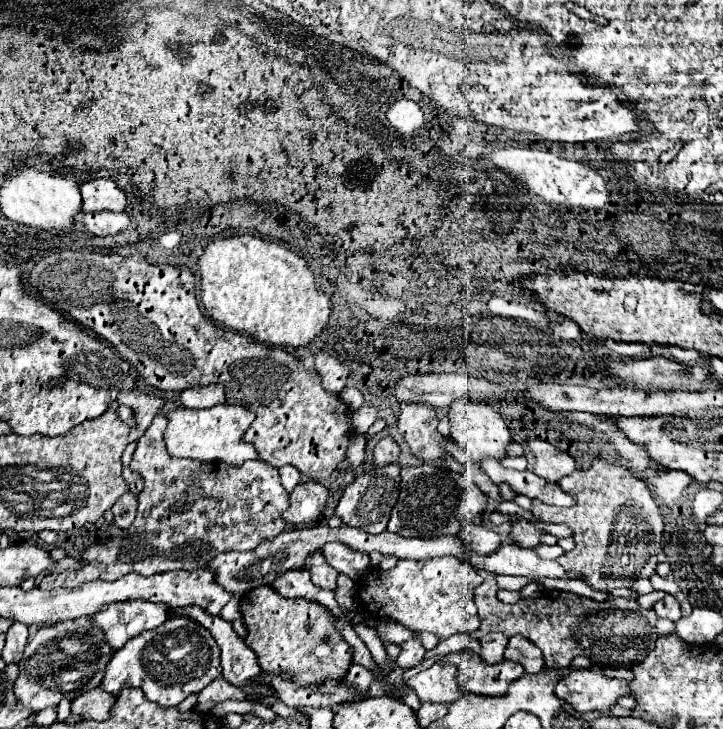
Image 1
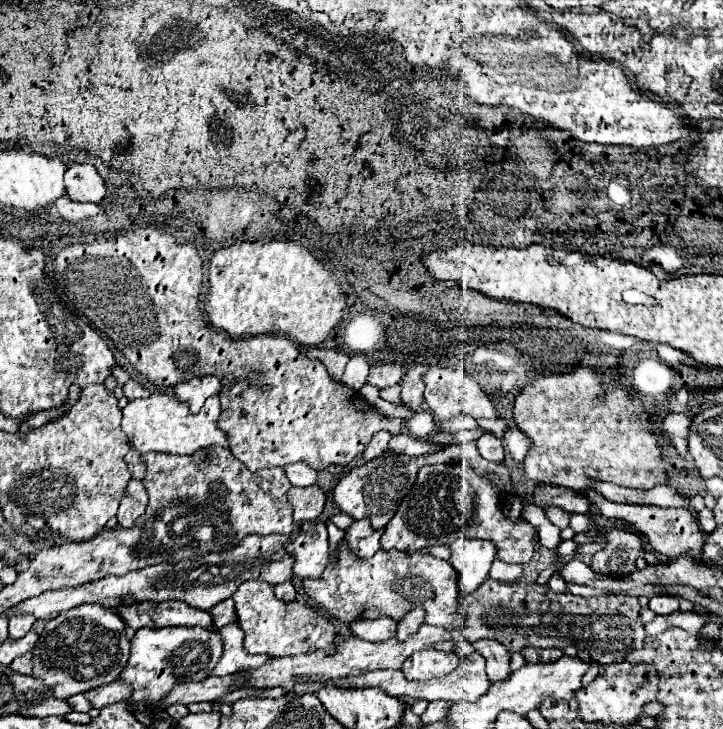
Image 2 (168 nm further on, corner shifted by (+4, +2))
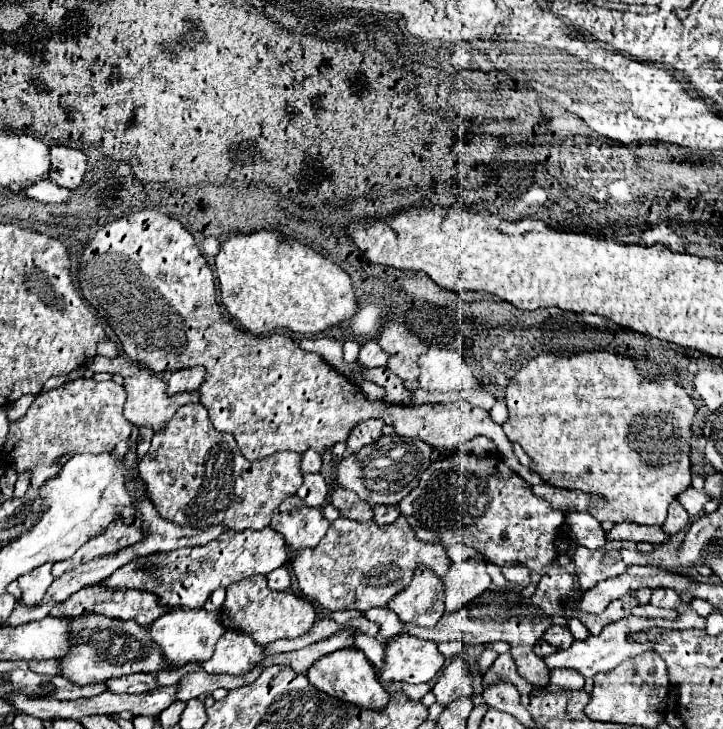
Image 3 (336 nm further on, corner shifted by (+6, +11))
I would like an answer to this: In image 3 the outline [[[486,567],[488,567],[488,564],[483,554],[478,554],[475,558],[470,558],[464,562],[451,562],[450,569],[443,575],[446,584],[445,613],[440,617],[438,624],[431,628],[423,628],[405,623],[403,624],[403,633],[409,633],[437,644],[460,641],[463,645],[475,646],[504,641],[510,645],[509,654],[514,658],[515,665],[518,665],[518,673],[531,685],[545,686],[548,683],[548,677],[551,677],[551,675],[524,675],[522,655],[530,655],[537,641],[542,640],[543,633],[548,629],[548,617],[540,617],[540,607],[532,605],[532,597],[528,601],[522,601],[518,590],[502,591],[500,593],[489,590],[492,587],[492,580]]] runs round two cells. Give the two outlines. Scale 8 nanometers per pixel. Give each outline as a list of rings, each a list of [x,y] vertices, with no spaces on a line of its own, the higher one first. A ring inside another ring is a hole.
[[[483,554],[464,562],[451,562],[443,575],[446,584],[445,612],[452,614],[473,602],[492,587]]]
[[[518,590],[512,592],[485,591],[480,597],[456,613],[444,613],[438,624],[431,628],[423,628],[411,623],[403,624],[403,633],[409,633],[420,639],[427,639],[433,643],[460,641],[463,645],[484,645],[495,641],[504,641],[510,645],[509,654],[518,665],[518,673],[534,686],[545,686],[551,675],[524,675],[524,661],[522,655],[530,655],[537,641],[542,640],[543,633],[548,629],[548,617],[540,617],[540,607],[532,605],[532,597],[522,601]]]

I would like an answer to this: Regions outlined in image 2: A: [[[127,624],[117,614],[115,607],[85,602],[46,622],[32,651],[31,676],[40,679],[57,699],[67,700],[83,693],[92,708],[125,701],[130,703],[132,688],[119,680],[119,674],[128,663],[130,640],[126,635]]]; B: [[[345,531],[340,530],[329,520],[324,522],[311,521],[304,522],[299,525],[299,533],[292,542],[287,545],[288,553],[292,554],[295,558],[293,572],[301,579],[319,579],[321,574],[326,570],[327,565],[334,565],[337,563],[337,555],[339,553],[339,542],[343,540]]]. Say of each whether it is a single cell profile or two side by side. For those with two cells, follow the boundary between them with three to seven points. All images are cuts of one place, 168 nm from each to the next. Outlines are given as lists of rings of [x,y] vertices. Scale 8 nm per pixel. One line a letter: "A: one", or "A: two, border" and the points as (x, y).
A: two, border (118, 679), (116, 678), (107, 684), (99, 685), (83, 693)
B: two, border (326, 523), (328, 535), (327, 558), (329, 563)

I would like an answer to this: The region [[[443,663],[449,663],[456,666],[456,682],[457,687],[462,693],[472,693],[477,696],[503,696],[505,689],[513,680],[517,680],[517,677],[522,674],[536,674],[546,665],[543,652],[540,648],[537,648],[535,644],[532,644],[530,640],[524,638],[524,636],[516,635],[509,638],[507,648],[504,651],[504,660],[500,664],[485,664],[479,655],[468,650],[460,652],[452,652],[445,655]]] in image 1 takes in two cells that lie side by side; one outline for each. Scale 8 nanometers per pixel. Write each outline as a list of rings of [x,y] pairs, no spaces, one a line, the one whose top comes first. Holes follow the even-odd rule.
[[[516,635],[509,638],[507,648],[504,651],[504,659],[522,664],[525,673],[536,674],[546,665],[543,652],[532,644],[524,636]]]
[[[468,650],[452,652],[442,661],[456,666],[458,689],[477,696],[503,696],[509,684],[525,674],[522,664],[515,661],[504,659],[500,664],[485,664],[479,655]]]

